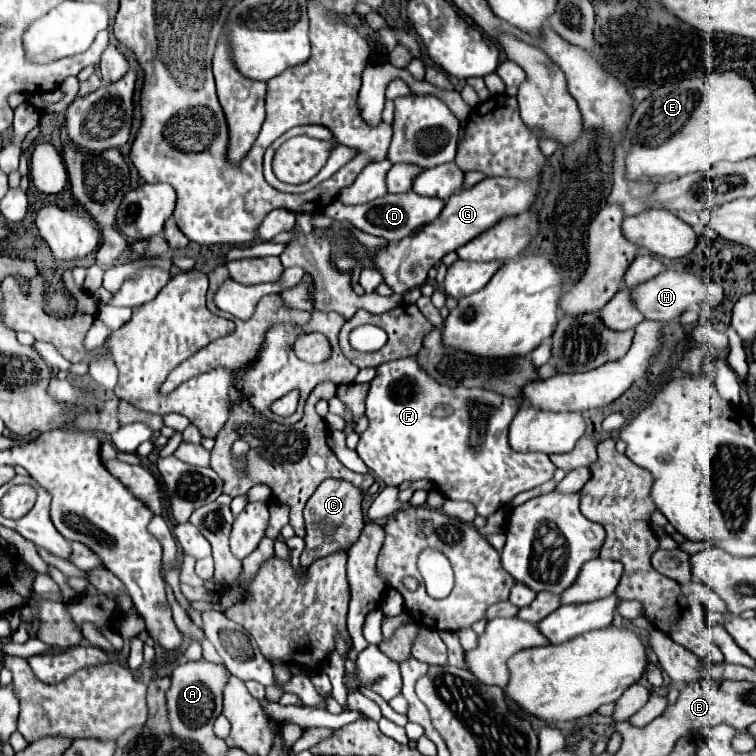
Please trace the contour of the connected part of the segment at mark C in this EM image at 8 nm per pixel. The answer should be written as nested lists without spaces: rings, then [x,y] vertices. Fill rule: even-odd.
[[[329,478],[321,482],[315,494],[305,506],[305,550],[301,552],[301,564],[309,567],[321,556],[327,556],[335,550],[348,550],[357,541],[364,527],[361,492],[351,482]]]

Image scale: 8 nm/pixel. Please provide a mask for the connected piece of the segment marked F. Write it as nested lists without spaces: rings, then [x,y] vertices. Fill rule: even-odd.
[[[417,358],[393,360],[377,366],[377,376],[371,380],[367,396],[369,428],[357,444],[359,458],[387,486],[399,486],[405,480],[429,480],[449,500],[467,500],[477,508],[479,516],[489,516],[505,506],[515,494],[531,490],[551,480],[555,466],[543,452],[517,452],[507,442],[507,430],[523,402],[507,398],[495,390],[445,386],[425,374]]]

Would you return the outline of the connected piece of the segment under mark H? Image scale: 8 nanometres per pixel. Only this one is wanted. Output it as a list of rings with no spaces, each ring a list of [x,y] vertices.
[[[667,270],[665,274],[655,276],[653,280],[645,282],[643,286],[633,288],[633,300],[641,314],[645,314],[647,320],[661,320],[661,322],[671,322],[679,320],[679,316],[687,310],[695,310],[697,304],[703,304],[707,308],[717,308],[721,306],[725,298],[725,290],[721,284],[707,282],[695,274],[689,272],[677,272],[677,270]]]

